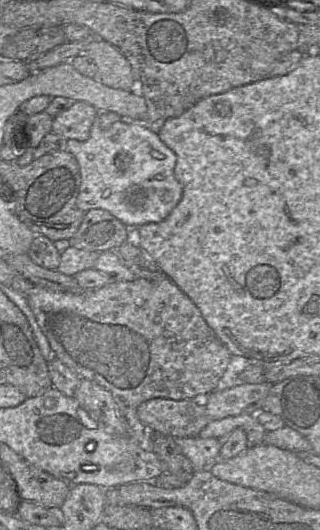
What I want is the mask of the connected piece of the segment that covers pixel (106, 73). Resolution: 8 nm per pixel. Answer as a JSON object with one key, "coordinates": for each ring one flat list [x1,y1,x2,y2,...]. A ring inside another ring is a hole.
{"coordinates":[[93,37,85,53,96,65,93,79,115,89,134,90,136,83,128,59,114,45]]}

